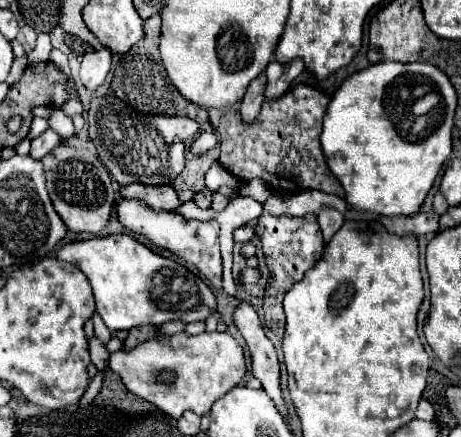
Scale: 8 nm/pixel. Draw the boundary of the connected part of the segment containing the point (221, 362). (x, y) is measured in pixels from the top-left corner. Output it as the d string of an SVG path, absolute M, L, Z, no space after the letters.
M185 331L175 335L157 333L157 337L139 343L131 351L111 353L109 369L123 379L131 393L153 403L173 419L187 409L205 415L219 397L241 383L247 371L241 345L229 333L219 331L203 331L199 335L187 335Z

